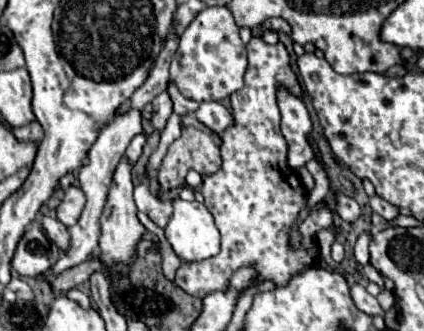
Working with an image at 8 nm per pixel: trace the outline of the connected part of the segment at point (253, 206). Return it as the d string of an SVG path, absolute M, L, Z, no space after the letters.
M251 38L247 44L247 58L249 66L245 72L245 86L231 94L235 126L225 130L221 136L223 166L219 172L205 176L201 186L205 206L221 230L221 252L203 262L183 262L173 280L179 288L197 298L205 298L215 290L225 290L229 276L245 264L253 264L259 270L257 282L269 278L277 286L285 286L291 274L317 264L319 248L315 234L317 230L331 226L333 220L333 214L325 206L313 208L299 226L303 236L301 248L291 250L287 246L287 230L305 208L307 192L297 172L291 170L289 184L289 174L285 174L281 166L287 164L287 142L279 130L281 114L275 92L277 86L287 86L299 98L303 92L289 66L289 54L281 42L269 46L261 38Z

